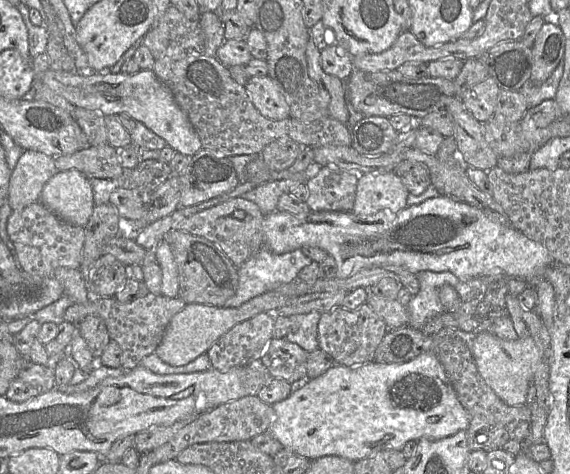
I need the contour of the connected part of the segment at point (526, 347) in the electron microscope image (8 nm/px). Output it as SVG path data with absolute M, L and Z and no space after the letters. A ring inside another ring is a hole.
M490 330L477 333L472 344L472 355L480 376L494 393L507 405L526 405L539 352L531 338L501 339Z

